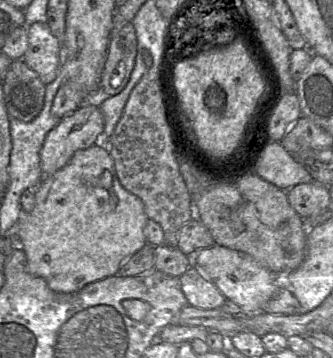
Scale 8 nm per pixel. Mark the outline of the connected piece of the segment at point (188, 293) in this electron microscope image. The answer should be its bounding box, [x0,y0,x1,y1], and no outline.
[179,267,226,310]

